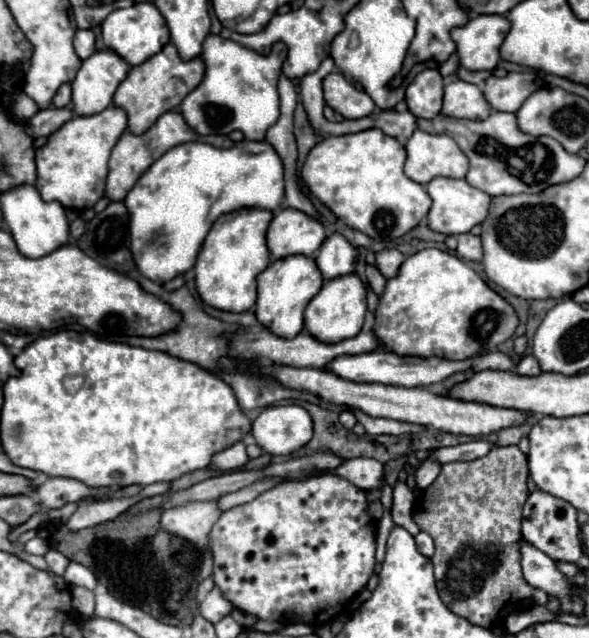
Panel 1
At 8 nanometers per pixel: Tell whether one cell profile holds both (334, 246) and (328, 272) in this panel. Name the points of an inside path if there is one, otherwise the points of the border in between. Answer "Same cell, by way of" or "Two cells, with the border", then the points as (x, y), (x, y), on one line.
Same cell, by way of (328, 258)

